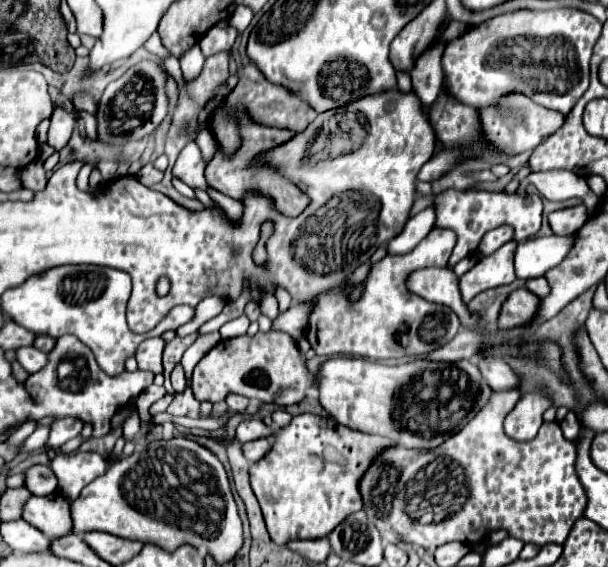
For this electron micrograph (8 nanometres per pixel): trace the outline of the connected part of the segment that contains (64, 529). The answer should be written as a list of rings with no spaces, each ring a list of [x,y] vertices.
[[[61,493],[45,497],[31,495],[31,499],[23,505],[23,519],[51,539],[71,533],[69,501]]]

